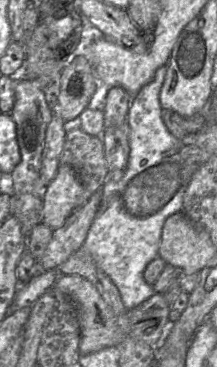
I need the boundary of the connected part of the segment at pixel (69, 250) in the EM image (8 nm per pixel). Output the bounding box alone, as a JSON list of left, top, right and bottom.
[36,189,101,274]

